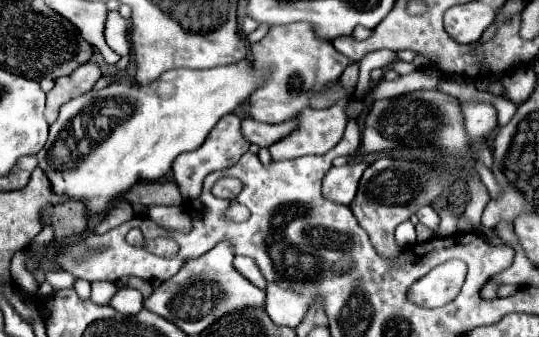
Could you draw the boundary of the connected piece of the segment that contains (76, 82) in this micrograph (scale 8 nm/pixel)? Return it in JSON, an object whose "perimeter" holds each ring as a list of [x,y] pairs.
{"perimeter":[[[91,62],[79,66],[69,76],[57,78],[55,86],[47,92],[47,108],[45,108],[47,122],[53,124],[57,114],[59,114],[61,104],[69,102],[71,98],[75,98],[83,92],[89,92],[99,78],[101,78],[101,70],[99,70],[97,64],[91,64]]]}

